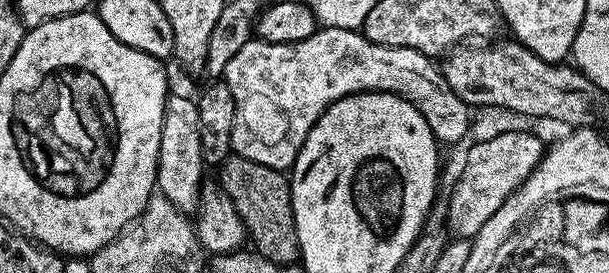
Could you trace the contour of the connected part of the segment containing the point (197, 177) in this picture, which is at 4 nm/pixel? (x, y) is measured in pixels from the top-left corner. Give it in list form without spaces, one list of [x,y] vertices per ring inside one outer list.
[[[177,91],[170,92],[165,101],[163,131],[159,139],[159,159],[157,160],[156,188],[170,197],[186,215],[197,207],[197,195],[206,180],[207,166],[203,159],[203,147],[199,147],[199,111],[192,96],[184,97]]]

